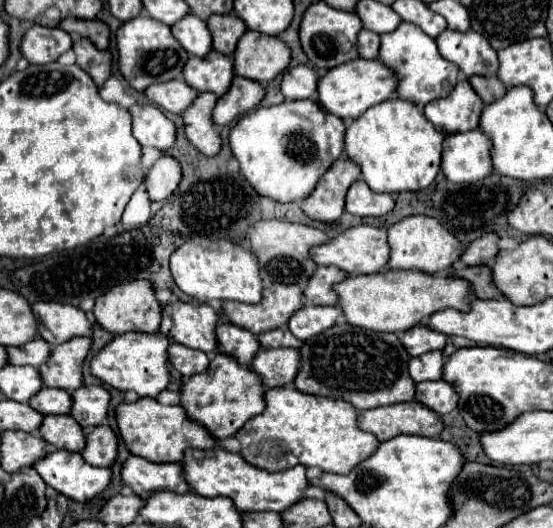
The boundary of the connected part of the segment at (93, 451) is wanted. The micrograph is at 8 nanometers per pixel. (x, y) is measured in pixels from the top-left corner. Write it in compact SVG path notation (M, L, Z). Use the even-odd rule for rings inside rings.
M100 424L92 428L92 432L86 432L86 446L80 454L92 466L112 466L116 460L116 446L118 440L112 428Z

